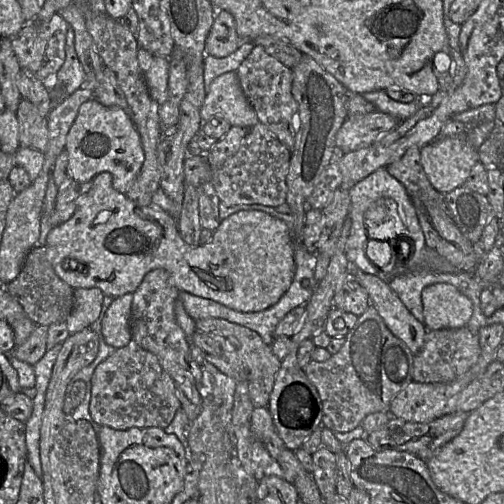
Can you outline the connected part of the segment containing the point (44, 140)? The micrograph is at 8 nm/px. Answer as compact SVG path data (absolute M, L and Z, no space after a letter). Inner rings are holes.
M21 99L15 114L19 145L44 153L48 144L47 116L41 116L39 108L26 99Z

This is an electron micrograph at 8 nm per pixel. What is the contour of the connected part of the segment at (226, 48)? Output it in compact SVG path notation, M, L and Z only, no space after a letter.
M217 10L205 41L205 55L216 58L227 57L238 49L241 42L232 14L226 10Z

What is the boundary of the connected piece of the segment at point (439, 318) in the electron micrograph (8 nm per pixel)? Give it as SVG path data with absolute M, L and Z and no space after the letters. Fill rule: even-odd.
M439 282L427 286L421 298L427 330L465 327L473 313L471 300L449 283Z

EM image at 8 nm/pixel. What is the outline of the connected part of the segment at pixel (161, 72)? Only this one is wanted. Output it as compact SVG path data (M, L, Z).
M139 48L138 62L151 98L159 105L163 104L168 96L168 58L152 55Z

